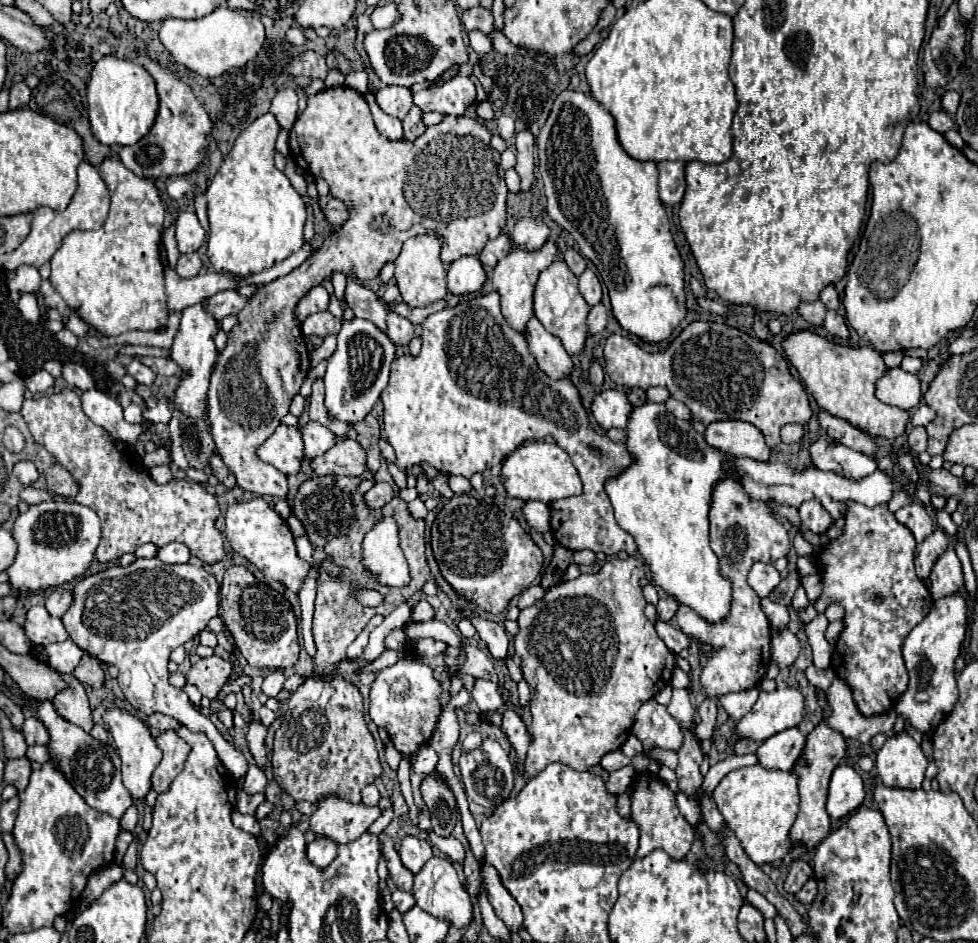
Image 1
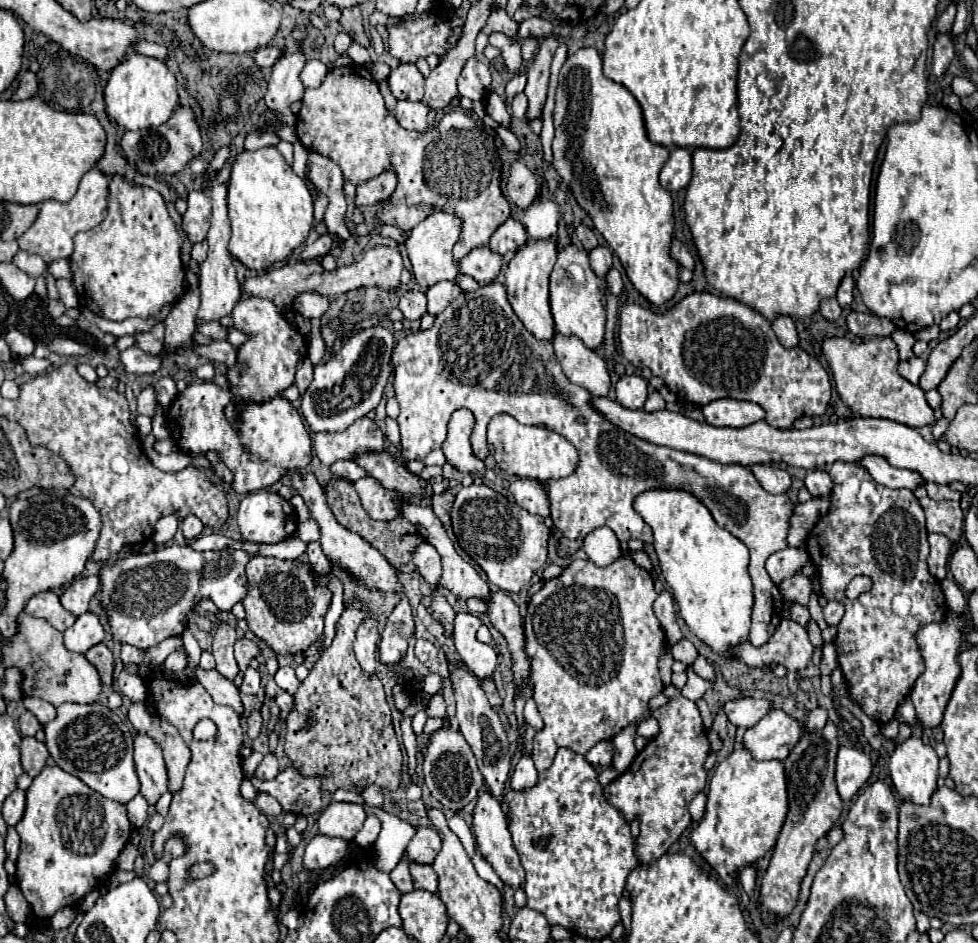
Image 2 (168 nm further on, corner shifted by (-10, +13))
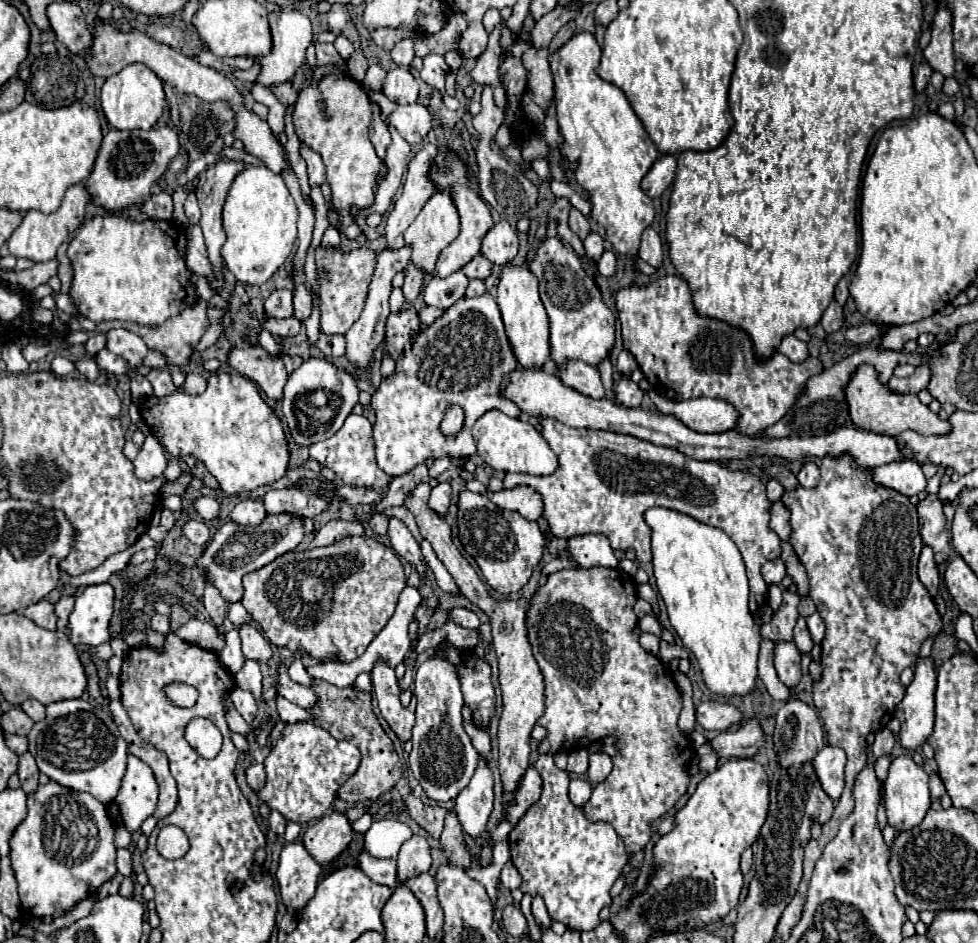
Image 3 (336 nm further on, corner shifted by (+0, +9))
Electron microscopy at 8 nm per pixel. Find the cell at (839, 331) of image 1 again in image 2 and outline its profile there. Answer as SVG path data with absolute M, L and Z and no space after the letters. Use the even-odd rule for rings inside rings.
M855 311L847 315L847 327L851 335L863 337L863 339L887 337L897 329L891 319L881 319L873 313L855 313Z

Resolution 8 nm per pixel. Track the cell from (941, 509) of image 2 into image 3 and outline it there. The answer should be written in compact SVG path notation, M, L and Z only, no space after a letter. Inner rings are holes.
M927 495L923 501L919 501L917 513L923 543L933 547L937 563L945 563L947 559L951 559L953 549L947 519L943 515L943 503L937 499L937 495Z

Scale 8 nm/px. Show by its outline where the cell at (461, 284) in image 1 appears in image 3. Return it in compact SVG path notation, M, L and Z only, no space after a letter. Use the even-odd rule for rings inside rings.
M475 255L467 265L461 267L461 271L467 279L487 279L491 275L491 267L493 263L487 261L483 255Z

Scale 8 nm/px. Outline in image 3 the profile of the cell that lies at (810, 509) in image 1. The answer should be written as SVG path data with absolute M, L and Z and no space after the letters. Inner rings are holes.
M805 463L801 467L801 471L797 473L797 479L799 479L801 487L807 487L807 489L817 487L817 483L819 483L819 467L815 463Z

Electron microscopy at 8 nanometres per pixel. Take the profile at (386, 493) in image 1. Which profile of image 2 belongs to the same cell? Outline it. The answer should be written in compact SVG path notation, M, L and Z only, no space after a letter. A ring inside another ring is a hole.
M363 477L355 481L355 487L371 519L391 521L397 517L397 497L399 497L397 491L381 487L381 483L377 483L377 479L373 477Z

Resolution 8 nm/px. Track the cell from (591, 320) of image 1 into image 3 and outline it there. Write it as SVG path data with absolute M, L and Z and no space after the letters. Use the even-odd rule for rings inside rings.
M605 251L603 253L603 257L597 263L597 271L603 277L611 277L615 273L615 253L613 251Z

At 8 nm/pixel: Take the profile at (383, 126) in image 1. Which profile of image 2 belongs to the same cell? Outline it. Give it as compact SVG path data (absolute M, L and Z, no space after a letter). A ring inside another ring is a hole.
M399 101L397 107L395 107L397 123L401 127L413 129L413 131L427 131L427 129L433 127L433 125L429 125L429 117L427 117L429 113L431 113L431 109L421 101L417 101L417 103Z

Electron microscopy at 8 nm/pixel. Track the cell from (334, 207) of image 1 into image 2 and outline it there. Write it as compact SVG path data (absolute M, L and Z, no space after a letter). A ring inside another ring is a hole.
M383 171L379 177L367 181L367 183L361 183L357 187L357 199L355 199L355 205L361 207L361 205L375 205L383 199L387 199L397 187L397 177L393 175L393 171Z

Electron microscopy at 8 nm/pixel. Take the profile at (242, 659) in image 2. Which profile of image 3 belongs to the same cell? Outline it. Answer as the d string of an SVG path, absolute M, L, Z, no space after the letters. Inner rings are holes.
M241 625L239 637L241 637L241 649L245 659L267 661L271 657L271 643L253 625Z

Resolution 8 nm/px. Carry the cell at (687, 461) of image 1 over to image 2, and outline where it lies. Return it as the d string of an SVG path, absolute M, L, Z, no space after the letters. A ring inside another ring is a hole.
M645 491L635 499L635 511L653 529L661 573L677 601L687 627L719 657L735 659L733 649L749 639L753 583L747 573L749 549L719 527L709 509L687 491Z

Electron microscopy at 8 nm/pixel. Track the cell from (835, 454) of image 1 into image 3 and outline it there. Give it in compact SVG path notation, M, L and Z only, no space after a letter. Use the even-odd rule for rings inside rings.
M905 459L903 463L891 463L891 467L877 467L871 475L877 485L895 489L907 497L917 495L927 487L927 479L917 461Z

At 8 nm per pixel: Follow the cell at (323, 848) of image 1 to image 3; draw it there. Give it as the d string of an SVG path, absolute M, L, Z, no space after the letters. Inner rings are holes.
M287 843L281 851L277 881L281 899L291 915L299 915L307 899L315 895L315 885L321 875L321 865L311 857L303 843Z

